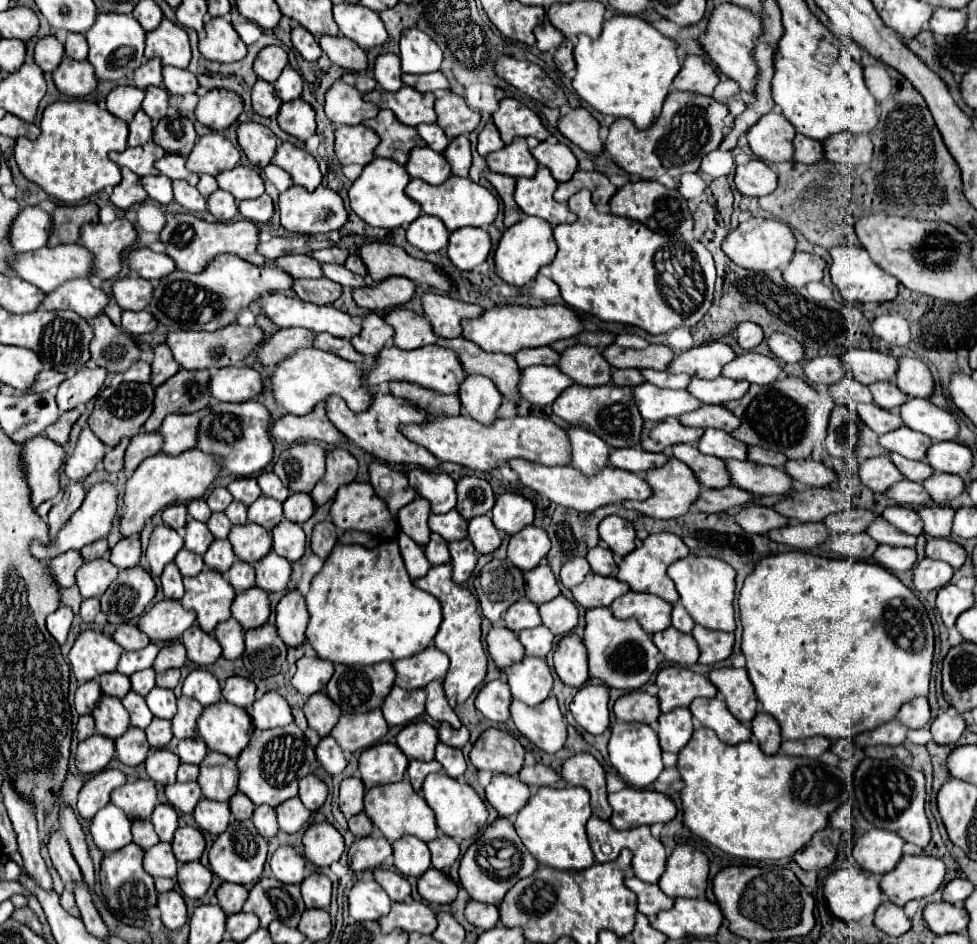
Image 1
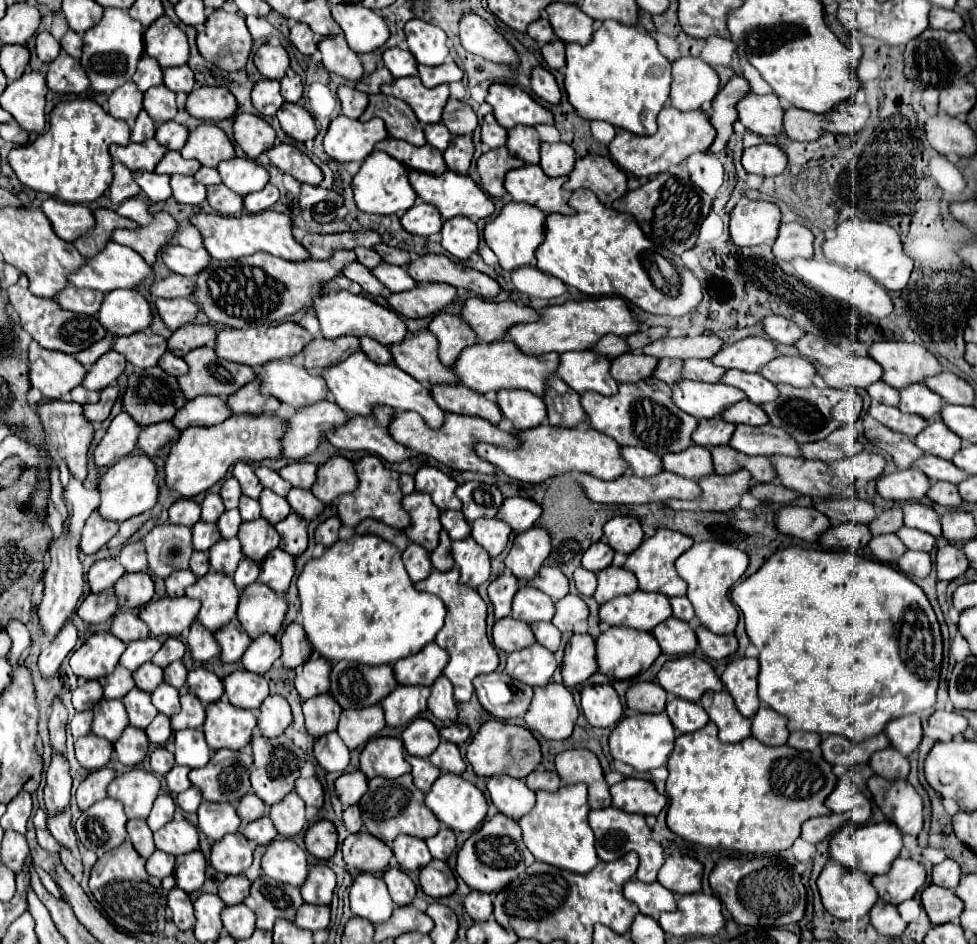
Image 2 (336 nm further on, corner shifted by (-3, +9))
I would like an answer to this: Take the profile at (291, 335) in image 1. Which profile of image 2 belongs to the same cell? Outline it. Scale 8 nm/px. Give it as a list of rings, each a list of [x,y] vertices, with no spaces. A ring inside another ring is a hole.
[[[318,337],[310,341],[304,349],[304,367],[306,369],[326,369],[344,361],[348,355],[360,351],[360,339],[356,337],[338,337],[338,339],[324,339]]]

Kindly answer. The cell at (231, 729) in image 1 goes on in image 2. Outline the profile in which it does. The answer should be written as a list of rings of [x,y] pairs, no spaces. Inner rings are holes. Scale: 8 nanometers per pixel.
[[[226,699],[206,705],[206,721],[202,725],[202,731],[212,751],[218,751],[222,747],[242,749],[250,743],[254,727],[256,717],[248,709],[234,707]]]

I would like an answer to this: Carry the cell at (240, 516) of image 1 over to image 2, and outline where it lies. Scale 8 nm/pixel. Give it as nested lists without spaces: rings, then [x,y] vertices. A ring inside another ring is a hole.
[[[246,495],[240,497],[240,515],[244,521],[254,521],[254,519],[260,519],[260,503],[256,499],[250,499]]]

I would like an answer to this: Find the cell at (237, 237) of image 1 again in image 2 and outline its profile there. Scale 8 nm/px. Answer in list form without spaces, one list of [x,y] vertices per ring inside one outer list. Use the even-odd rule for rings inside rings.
[[[264,211],[256,215],[240,215],[240,217],[222,217],[222,215],[206,215],[198,213],[192,219],[192,225],[202,233],[204,247],[208,249],[210,257],[218,261],[228,259],[240,259],[258,251],[288,259],[288,261],[306,261],[310,259],[310,253],[306,247],[302,247],[294,235],[292,235],[292,219],[284,213],[276,211]]]

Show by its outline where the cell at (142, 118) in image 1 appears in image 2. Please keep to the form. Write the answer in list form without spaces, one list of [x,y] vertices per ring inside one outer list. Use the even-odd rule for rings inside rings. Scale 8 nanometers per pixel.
[[[140,111],[138,119],[136,119],[136,125],[134,125],[132,133],[130,133],[130,139],[132,139],[134,143],[142,143],[142,141],[152,139],[154,133],[156,133],[156,123],[148,117],[146,111]]]

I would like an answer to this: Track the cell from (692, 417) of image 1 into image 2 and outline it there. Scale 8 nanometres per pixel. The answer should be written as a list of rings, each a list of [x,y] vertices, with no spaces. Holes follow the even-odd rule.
[[[748,399],[736,403],[734,407],[728,407],[722,415],[724,421],[734,423],[734,425],[766,425],[768,423],[768,415],[764,415],[764,409],[756,403],[750,403]]]

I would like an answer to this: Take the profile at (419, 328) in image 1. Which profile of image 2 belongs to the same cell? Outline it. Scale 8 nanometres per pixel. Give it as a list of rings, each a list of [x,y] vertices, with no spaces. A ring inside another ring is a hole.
[[[438,313],[430,323],[430,331],[440,341],[440,361],[448,367],[456,363],[462,347],[474,345],[478,341],[476,333],[472,333],[472,327],[468,327],[464,319],[448,313]]]

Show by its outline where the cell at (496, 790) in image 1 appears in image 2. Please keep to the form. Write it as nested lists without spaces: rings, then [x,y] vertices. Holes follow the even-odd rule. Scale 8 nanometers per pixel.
[[[508,775],[490,777],[488,793],[496,809],[514,821],[524,817],[536,803],[534,791],[526,787],[526,781]]]

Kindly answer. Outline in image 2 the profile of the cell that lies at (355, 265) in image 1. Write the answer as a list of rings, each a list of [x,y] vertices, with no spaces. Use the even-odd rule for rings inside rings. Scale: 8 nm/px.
[[[380,243],[376,249],[374,249],[382,261],[388,261],[392,265],[408,265],[410,263],[410,253],[408,251],[402,251],[402,249],[396,249],[396,247],[388,247],[384,243]]]

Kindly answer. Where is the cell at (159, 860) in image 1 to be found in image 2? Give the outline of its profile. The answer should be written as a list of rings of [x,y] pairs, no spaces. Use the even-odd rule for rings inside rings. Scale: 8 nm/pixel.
[[[154,851],[152,857],[146,861],[146,871],[152,875],[152,877],[158,877],[158,879],[164,879],[168,875],[174,873],[174,857],[168,855],[168,853],[162,853],[162,851]]]

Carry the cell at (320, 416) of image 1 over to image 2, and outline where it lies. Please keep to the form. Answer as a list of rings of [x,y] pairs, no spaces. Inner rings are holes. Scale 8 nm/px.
[[[376,407],[370,417],[352,417],[346,425],[328,433],[328,441],[338,449],[368,451],[388,463],[402,463],[412,457],[410,449],[396,443],[388,433],[388,425],[394,417],[392,407]]]

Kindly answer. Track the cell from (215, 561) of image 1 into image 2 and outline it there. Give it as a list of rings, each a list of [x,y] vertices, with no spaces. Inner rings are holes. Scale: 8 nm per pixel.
[[[236,537],[220,539],[216,545],[210,547],[208,559],[210,559],[210,565],[214,571],[220,571],[220,573],[226,573],[228,577],[232,577],[242,559],[240,541]]]

